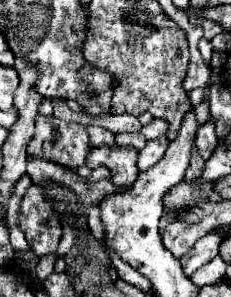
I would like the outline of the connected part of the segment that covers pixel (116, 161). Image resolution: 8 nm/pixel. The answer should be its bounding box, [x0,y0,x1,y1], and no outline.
[86,146,139,188]

